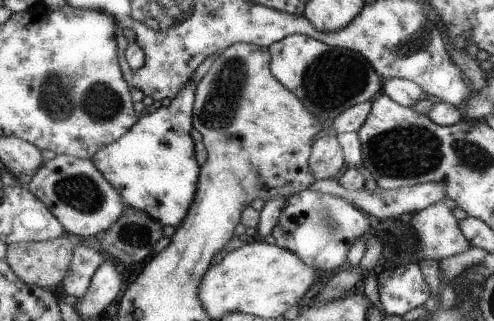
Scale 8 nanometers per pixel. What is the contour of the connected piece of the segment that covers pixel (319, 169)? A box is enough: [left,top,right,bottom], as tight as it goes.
[311,135,345,179]

